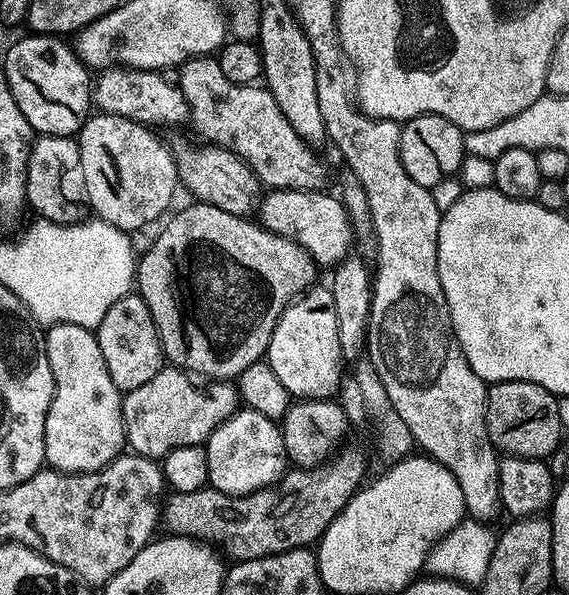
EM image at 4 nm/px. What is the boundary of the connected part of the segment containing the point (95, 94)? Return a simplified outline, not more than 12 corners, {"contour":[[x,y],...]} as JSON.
{"contour":[[108,66],[100,112],[155,127],[184,124],[180,88],[156,70]]}

